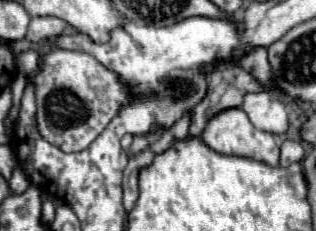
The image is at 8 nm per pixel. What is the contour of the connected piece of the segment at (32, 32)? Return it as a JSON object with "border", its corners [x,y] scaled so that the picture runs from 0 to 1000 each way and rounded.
{"border":[[[161,69],[104,78],[98,104],[92,104],[92,130],[85,130],[85,173],[123,182],[123,173],[142,173],[142,165],[180,165],[212,121],[218,121],[218,104],[193,78],[161,78]]]}

